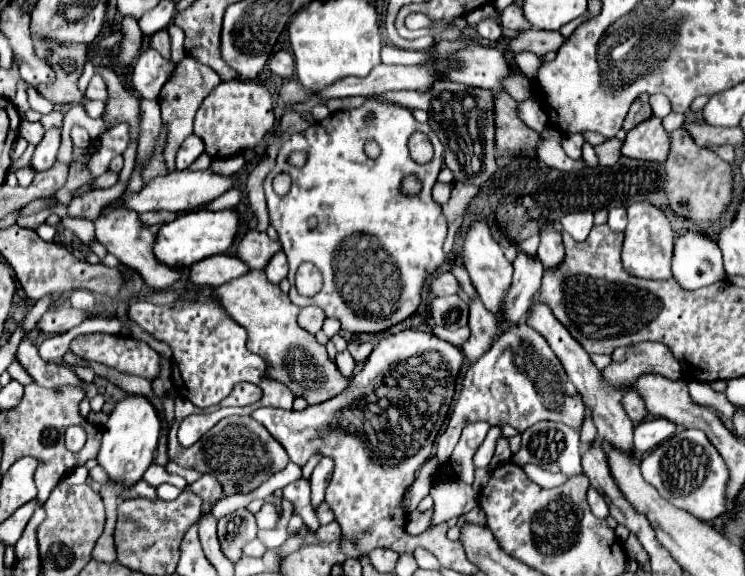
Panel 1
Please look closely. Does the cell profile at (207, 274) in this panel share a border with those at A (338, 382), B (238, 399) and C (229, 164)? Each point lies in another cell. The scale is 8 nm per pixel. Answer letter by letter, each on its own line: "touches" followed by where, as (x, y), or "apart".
A: touches (230, 279)
B: apart
C: apart

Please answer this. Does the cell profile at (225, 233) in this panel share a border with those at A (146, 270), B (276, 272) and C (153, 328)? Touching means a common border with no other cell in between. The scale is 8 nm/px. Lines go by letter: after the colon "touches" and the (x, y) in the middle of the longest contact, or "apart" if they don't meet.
A: touches (158, 259)
B: apart
C: apart

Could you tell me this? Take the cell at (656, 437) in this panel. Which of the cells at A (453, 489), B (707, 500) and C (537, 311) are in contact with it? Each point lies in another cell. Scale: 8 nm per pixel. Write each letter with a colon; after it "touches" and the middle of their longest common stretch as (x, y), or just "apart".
A: apart
B: touches (659, 444)
C: touches (632, 439)

